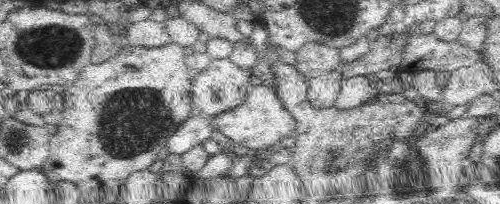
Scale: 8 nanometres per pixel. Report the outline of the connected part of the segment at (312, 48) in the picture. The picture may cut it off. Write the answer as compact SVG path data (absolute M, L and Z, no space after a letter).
M321 43L304 44L296 52L296 59L295 70L308 80L335 72L342 64L340 48Z

